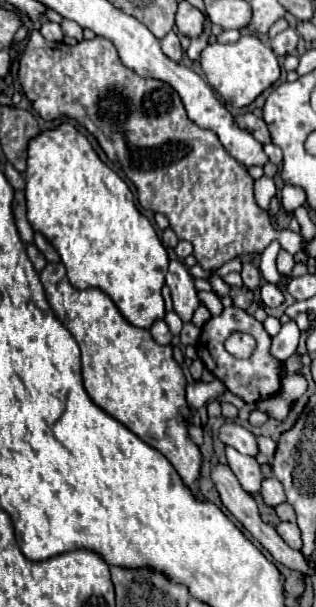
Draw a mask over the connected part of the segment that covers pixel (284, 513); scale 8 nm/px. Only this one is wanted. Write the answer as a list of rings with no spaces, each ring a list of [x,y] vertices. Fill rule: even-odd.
[[[282,503],[282,505],[276,505],[274,509],[276,509],[276,513],[278,513],[280,521],[290,521],[290,523],[297,521],[296,513],[294,513],[294,509],[290,507],[290,503]]]

